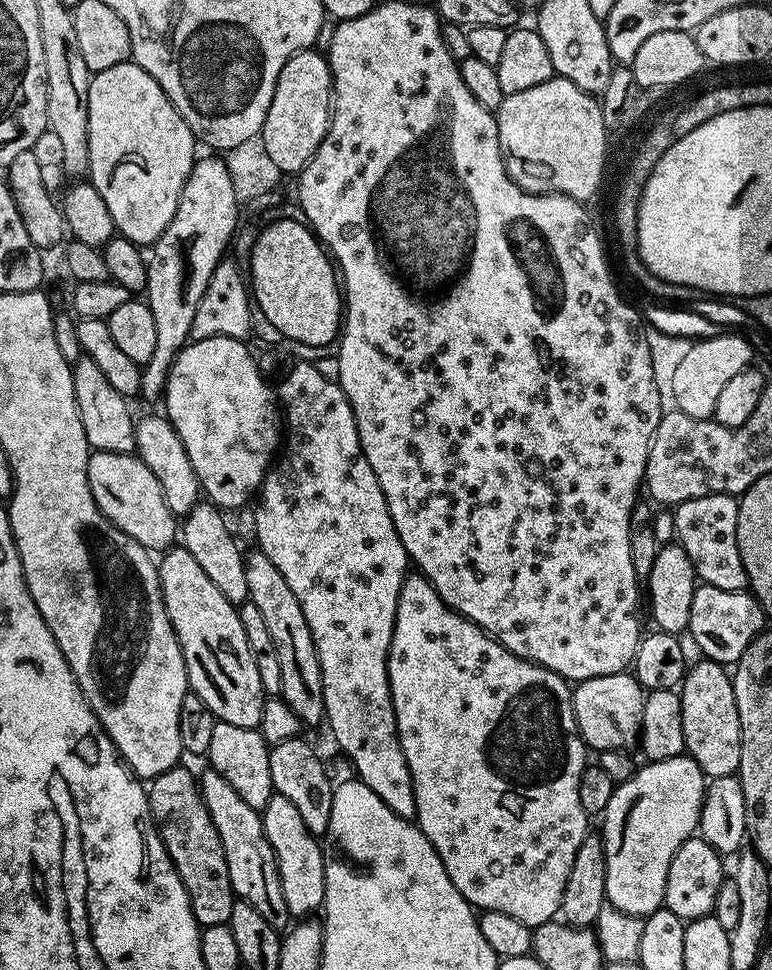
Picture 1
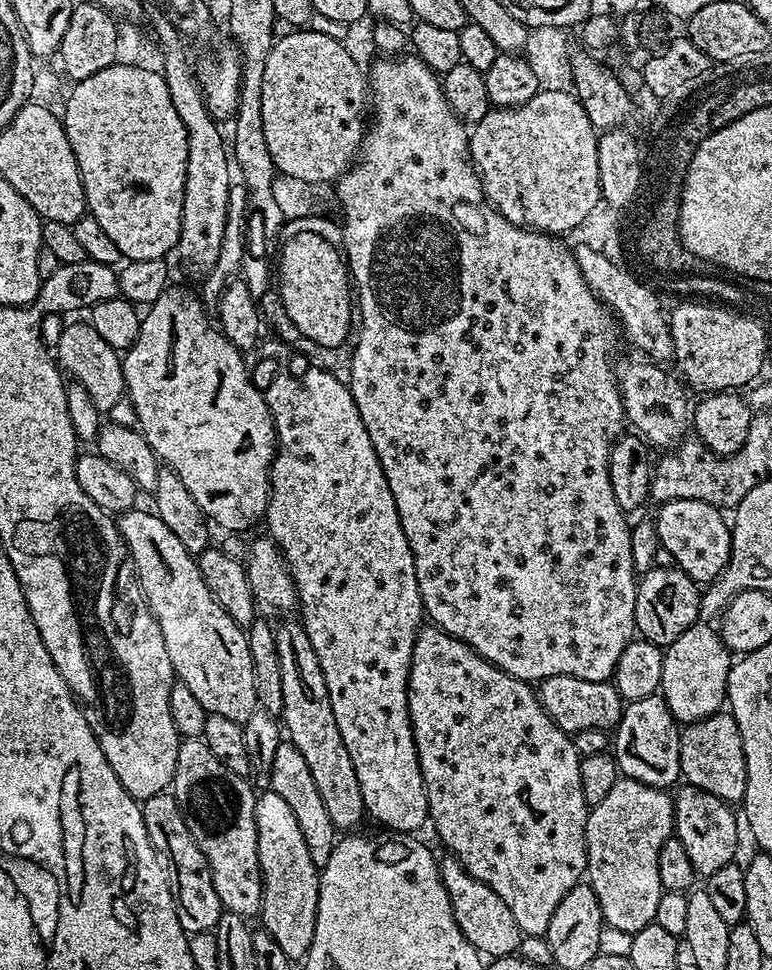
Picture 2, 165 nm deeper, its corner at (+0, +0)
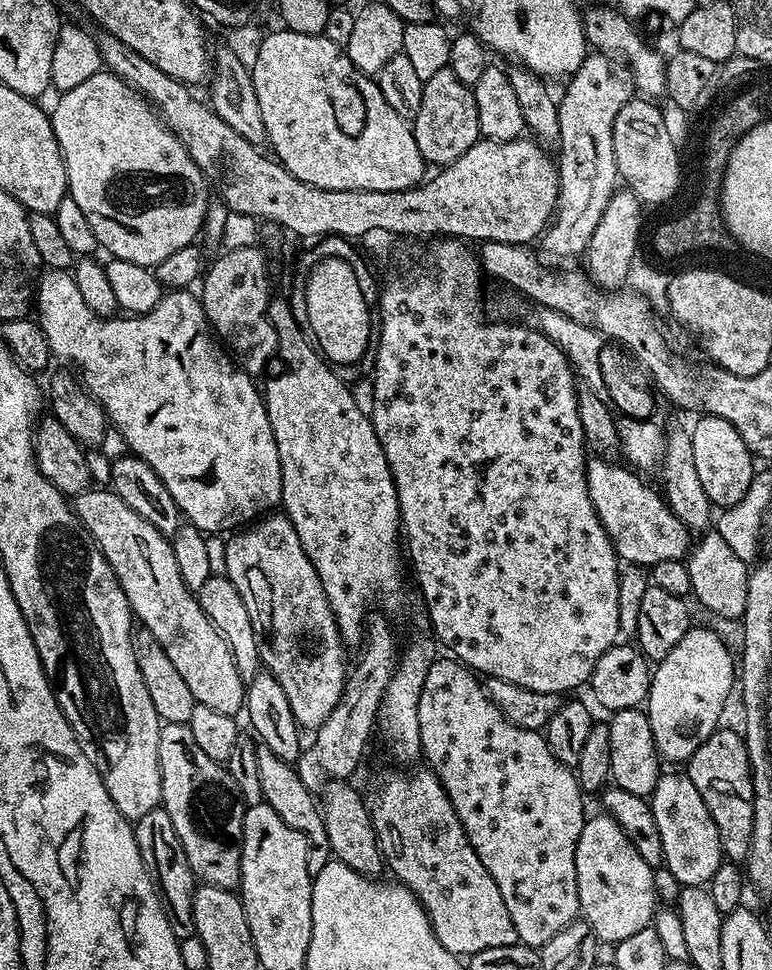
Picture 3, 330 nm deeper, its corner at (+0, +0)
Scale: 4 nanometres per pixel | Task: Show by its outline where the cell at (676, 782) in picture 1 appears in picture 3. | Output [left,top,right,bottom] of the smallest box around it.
[576,814,658,944]

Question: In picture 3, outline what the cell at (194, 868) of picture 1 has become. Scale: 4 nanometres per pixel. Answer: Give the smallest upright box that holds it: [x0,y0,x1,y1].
[134,806,198,941]

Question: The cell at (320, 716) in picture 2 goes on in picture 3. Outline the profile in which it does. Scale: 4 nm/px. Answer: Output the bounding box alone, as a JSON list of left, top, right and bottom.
[322,780,385,878]

